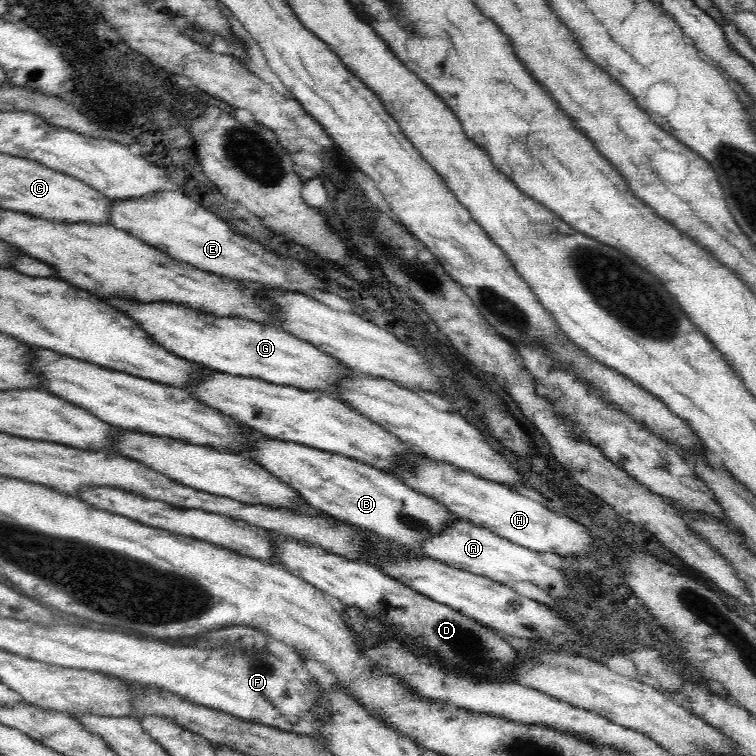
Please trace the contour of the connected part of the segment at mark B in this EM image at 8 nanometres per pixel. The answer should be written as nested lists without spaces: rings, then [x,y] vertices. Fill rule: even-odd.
[[[258,432],[251,439],[251,446],[253,452],[248,458],[296,490],[304,502],[317,512],[334,521],[374,532],[388,542],[398,542],[399,546],[419,548],[428,542],[428,538],[442,534],[459,520],[446,505],[409,488],[398,477],[368,464],[295,443],[266,439]]]

